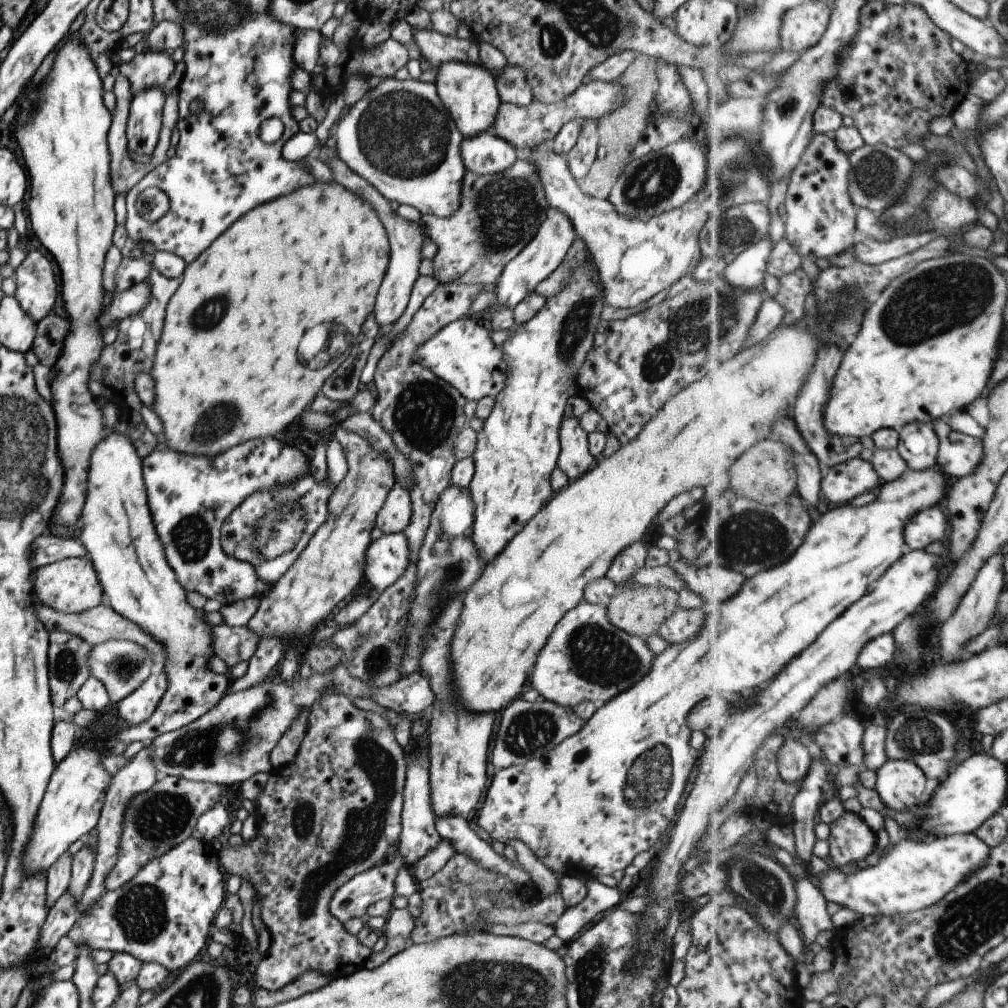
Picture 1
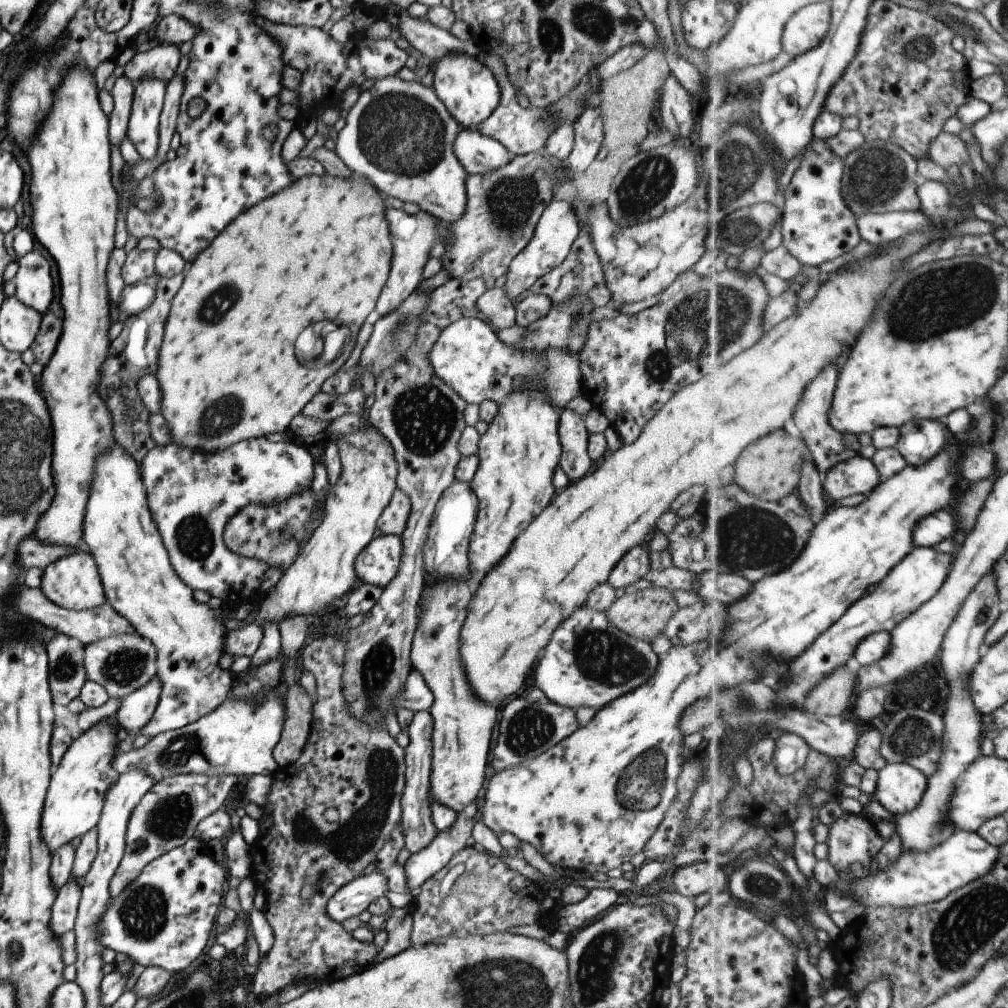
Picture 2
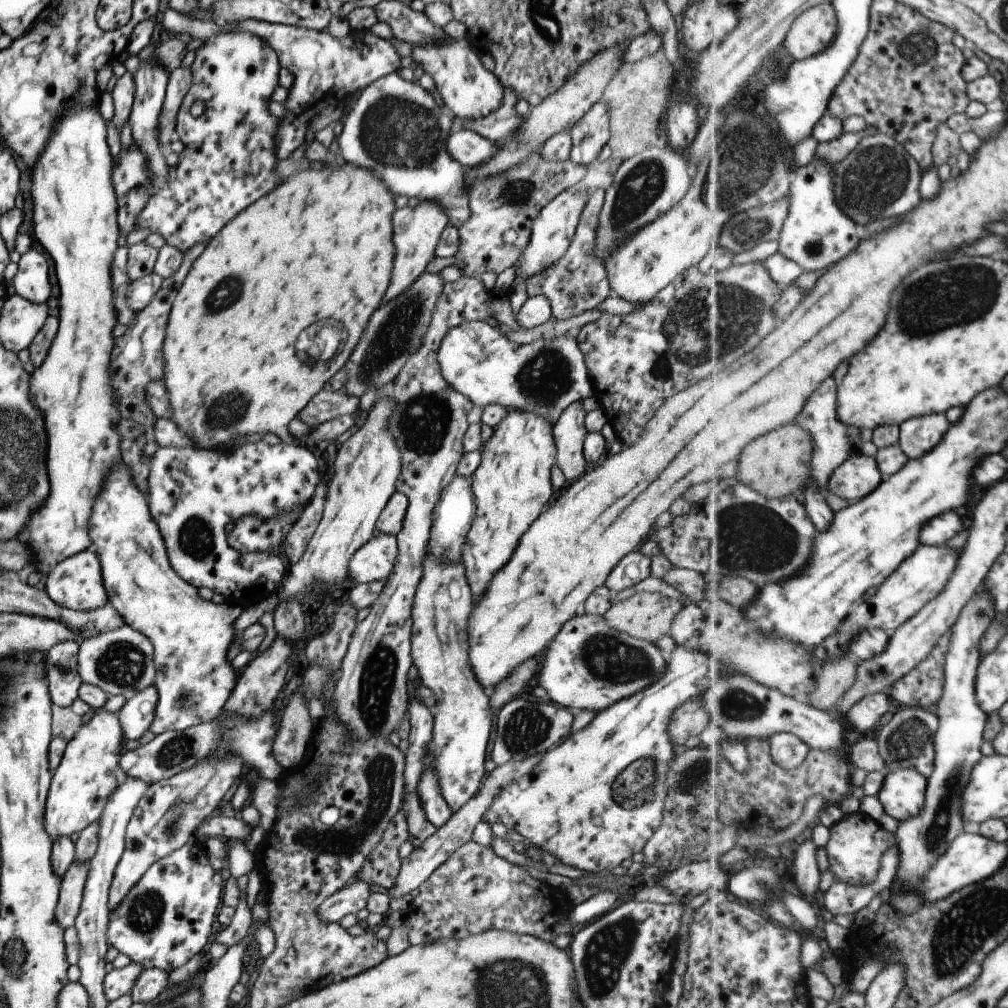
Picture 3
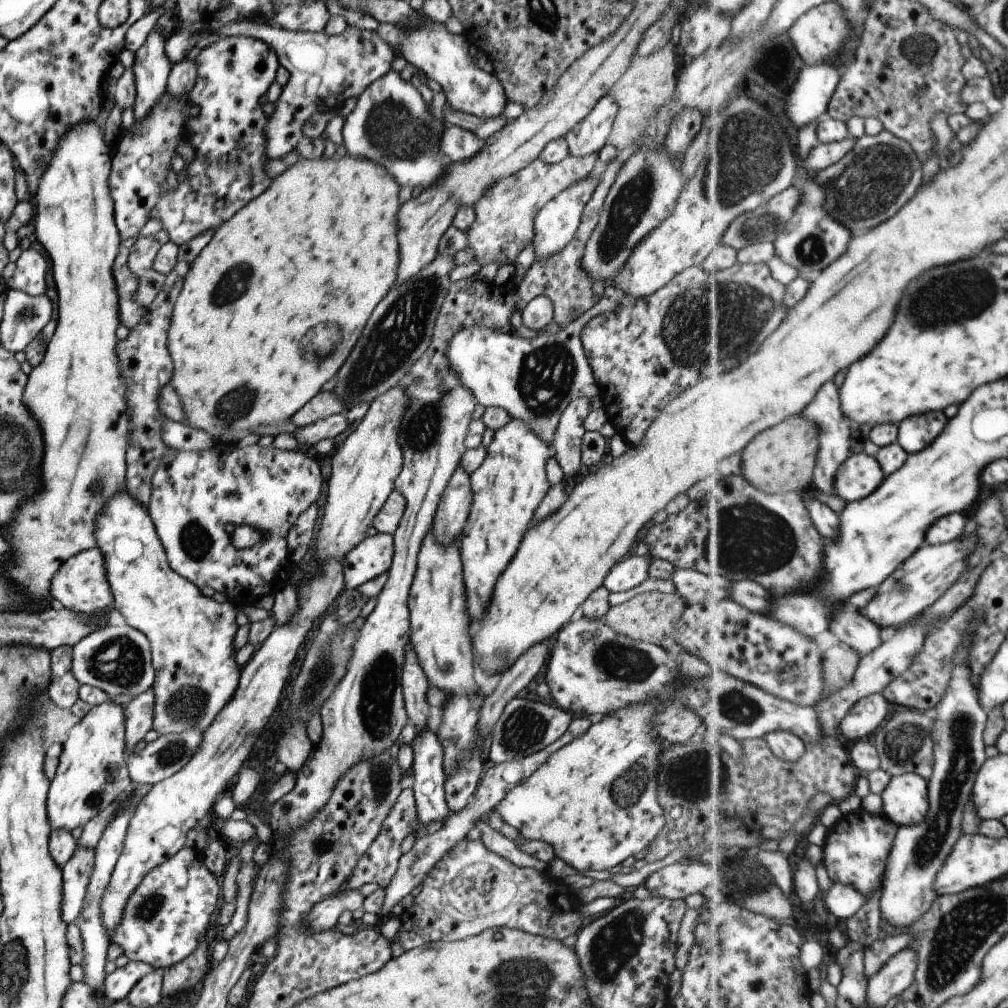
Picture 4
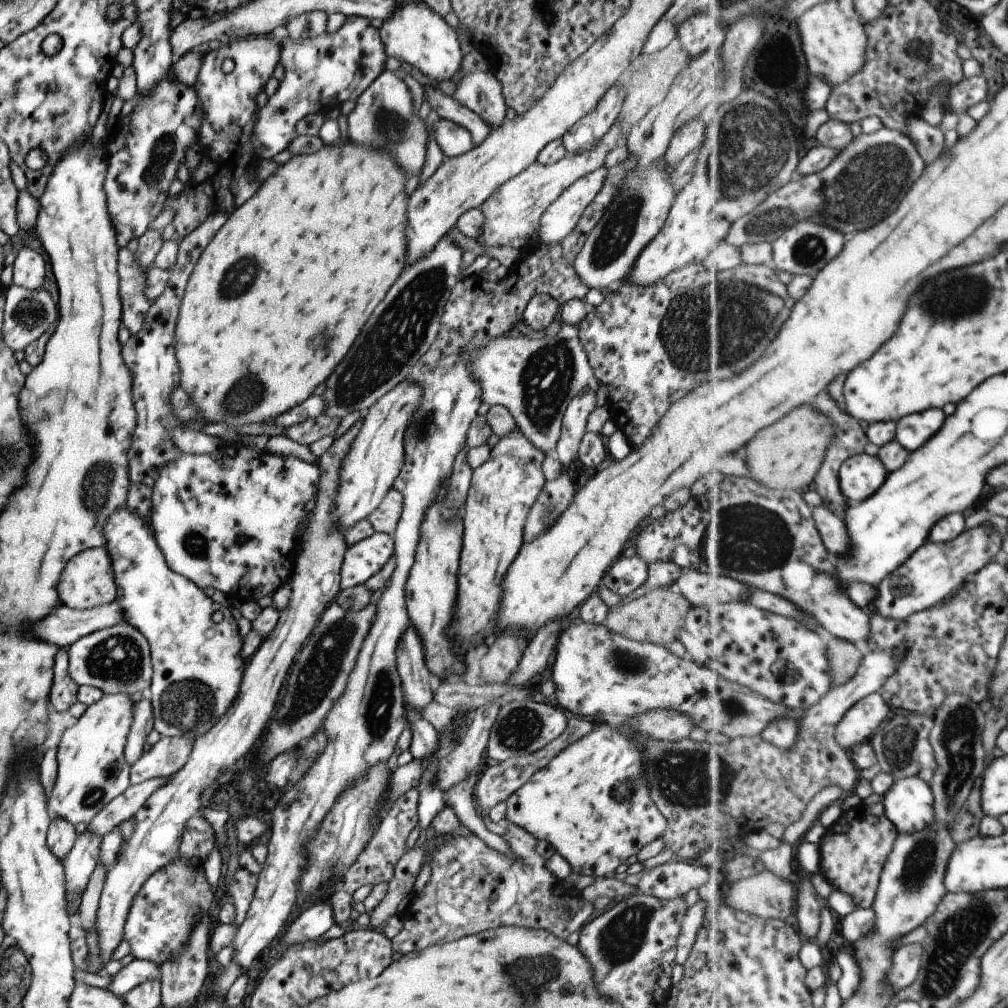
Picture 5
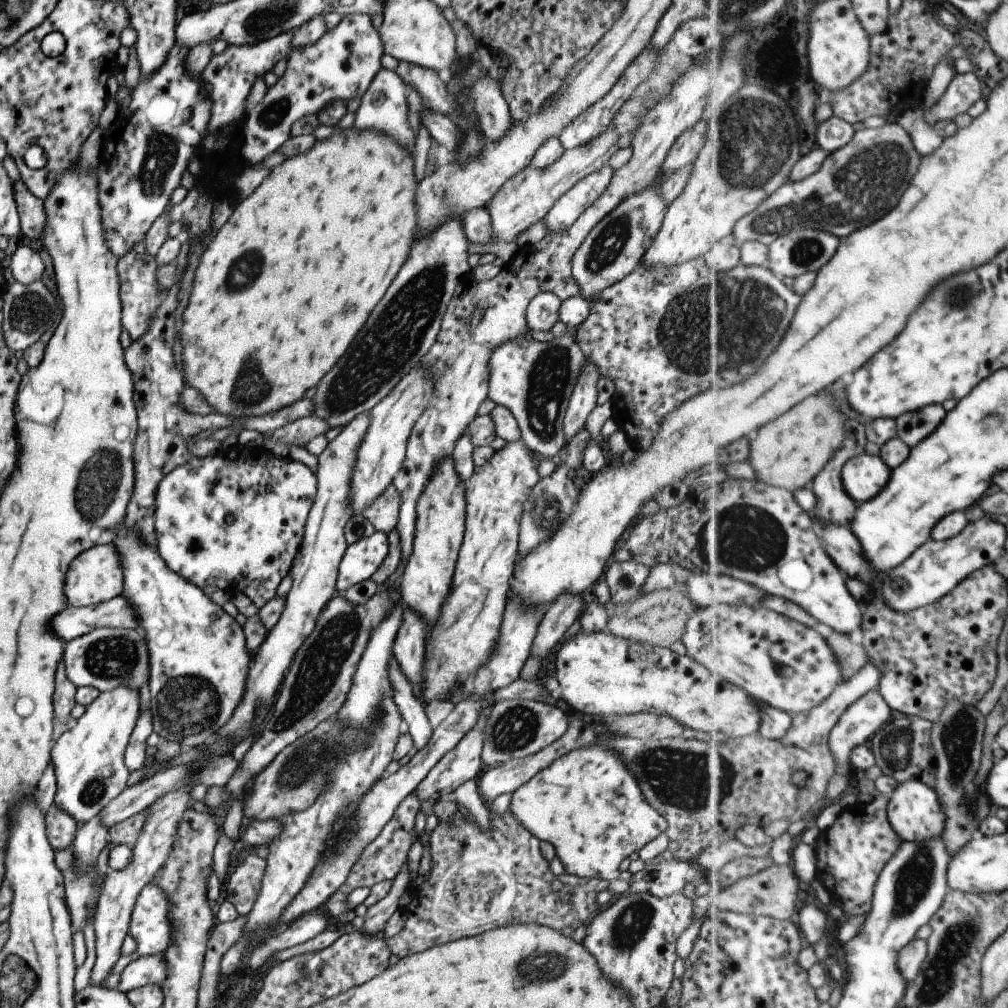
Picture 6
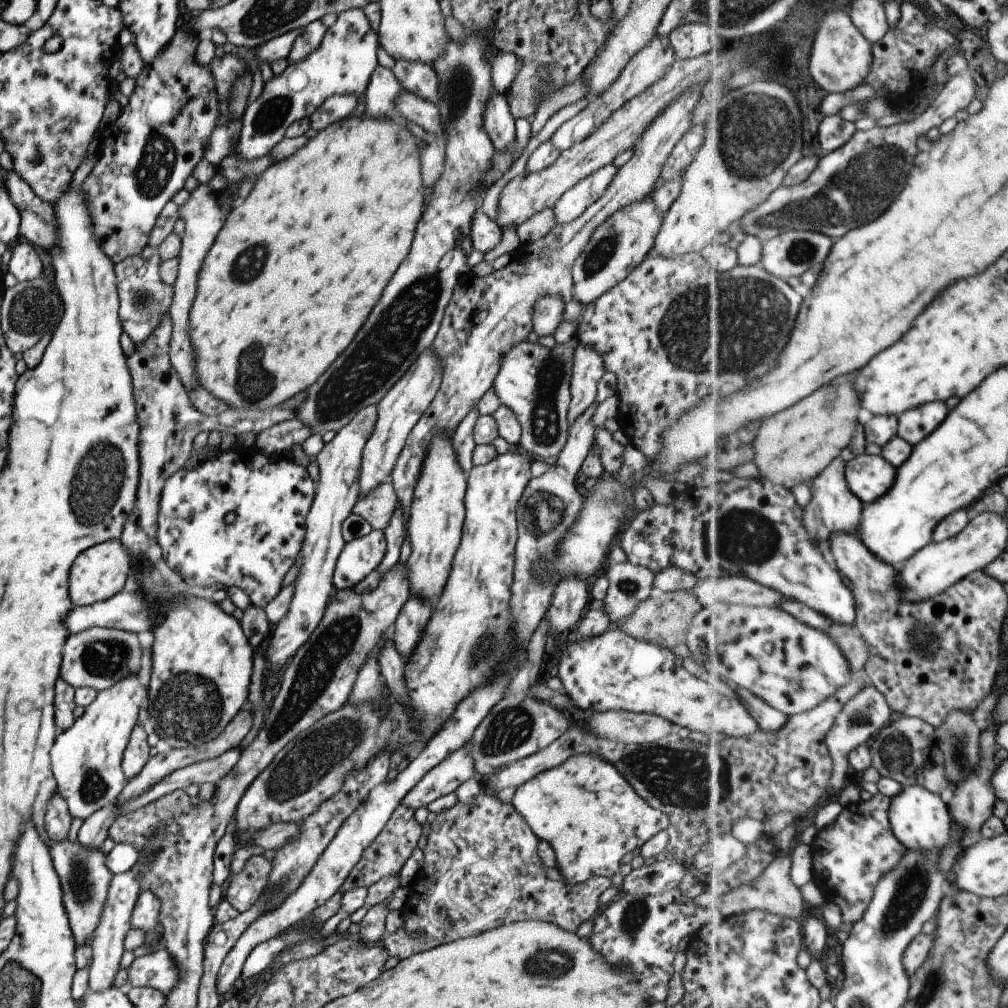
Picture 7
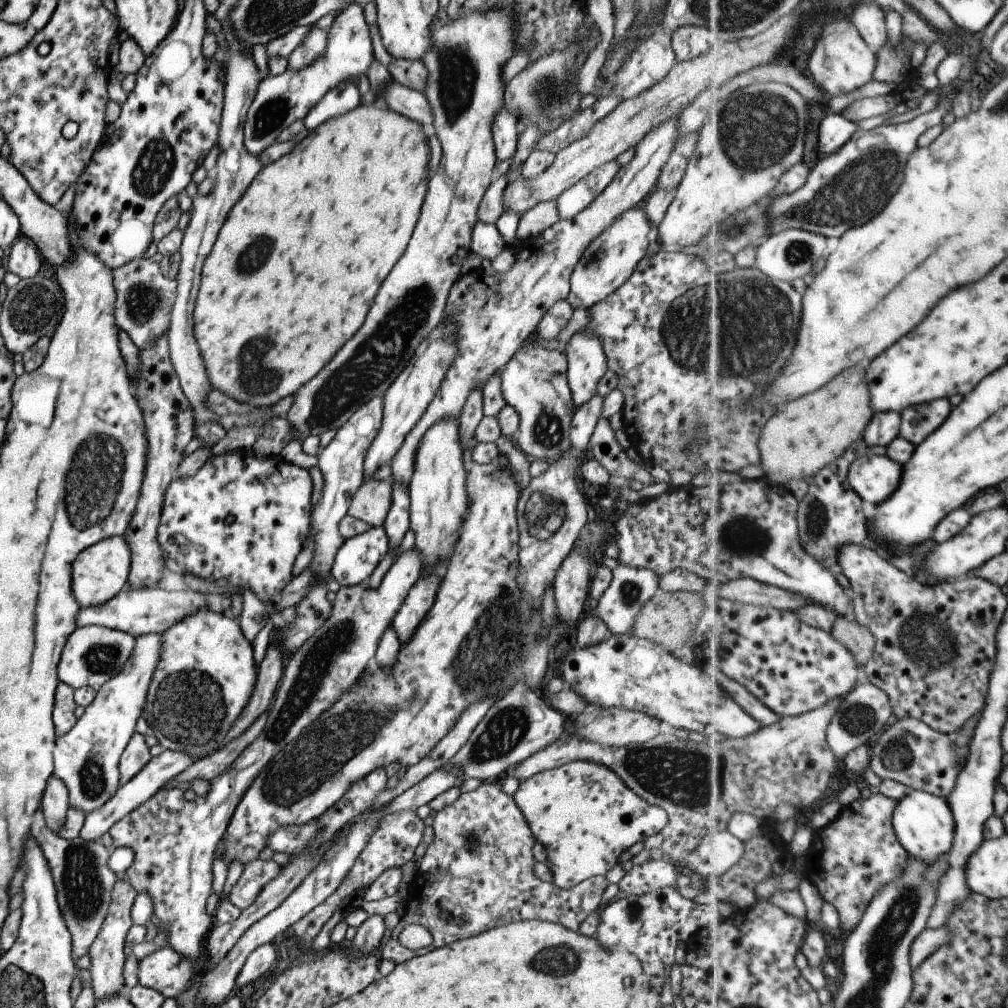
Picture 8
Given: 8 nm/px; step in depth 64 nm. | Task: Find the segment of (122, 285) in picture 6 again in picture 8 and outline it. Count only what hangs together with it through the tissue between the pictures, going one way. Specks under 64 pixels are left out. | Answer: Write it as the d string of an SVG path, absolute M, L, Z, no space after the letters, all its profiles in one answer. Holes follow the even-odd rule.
M155 253L149 258L138 258L124 265L118 266L111 270L112 285L114 288L114 321L116 326L121 329L131 342L139 349L147 348L159 337L165 337L170 323L170 312L172 304L174 303L176 293L176 280L167 278L160 271L160 257L159 253Z

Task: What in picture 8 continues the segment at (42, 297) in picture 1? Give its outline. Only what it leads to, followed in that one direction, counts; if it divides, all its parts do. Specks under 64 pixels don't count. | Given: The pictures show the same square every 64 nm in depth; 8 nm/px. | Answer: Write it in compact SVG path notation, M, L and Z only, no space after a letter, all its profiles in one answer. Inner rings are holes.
M19 236L7 254L7 268L20 279L32 277L41 266L37 253L38 250L31 240L25 236Z

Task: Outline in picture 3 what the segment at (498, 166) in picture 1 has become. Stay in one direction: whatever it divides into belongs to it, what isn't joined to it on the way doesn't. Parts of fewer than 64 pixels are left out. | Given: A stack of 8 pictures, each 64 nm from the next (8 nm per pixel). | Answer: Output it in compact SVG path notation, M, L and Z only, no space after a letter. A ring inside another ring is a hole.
M463 127L457 132L450 132L446 137L446 151L465 169L476 167L495 152L495 144L490 140L481 138L476 132Z

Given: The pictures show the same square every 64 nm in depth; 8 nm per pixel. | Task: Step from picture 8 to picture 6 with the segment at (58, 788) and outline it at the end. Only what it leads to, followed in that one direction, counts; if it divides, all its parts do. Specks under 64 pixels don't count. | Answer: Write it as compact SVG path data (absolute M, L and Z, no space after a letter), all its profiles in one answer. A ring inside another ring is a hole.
M51 805L45 813L45 837L53 852L65 850L73 842L76 827L71 816L59 806Z

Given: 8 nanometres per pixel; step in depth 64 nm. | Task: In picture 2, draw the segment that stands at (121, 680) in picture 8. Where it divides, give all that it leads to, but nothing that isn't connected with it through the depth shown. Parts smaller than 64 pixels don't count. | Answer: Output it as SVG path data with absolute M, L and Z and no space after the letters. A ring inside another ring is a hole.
M105 717L96 721L86 730L74 738L61 757L59 764L51 771L44 803L40 816L40 837L48 846L50 856L58 846L69 843L75 836L85 834L90 828L96 826L104 801L106 790L120 775L113 767L112 760L116 754L117 744L121 737L117 725L111 724Z

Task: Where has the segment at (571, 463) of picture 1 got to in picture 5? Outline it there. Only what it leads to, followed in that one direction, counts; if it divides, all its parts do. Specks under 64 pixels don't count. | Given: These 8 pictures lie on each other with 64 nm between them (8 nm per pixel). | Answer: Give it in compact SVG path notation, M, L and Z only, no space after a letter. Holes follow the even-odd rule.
M583 390L581 394L575 394L565 408L559 438L557 438L557 444L553 451L557 462L564 470L578 460L578 448L581 438L586 432L587 418L596 408L595 394L596 392L593 390Z

